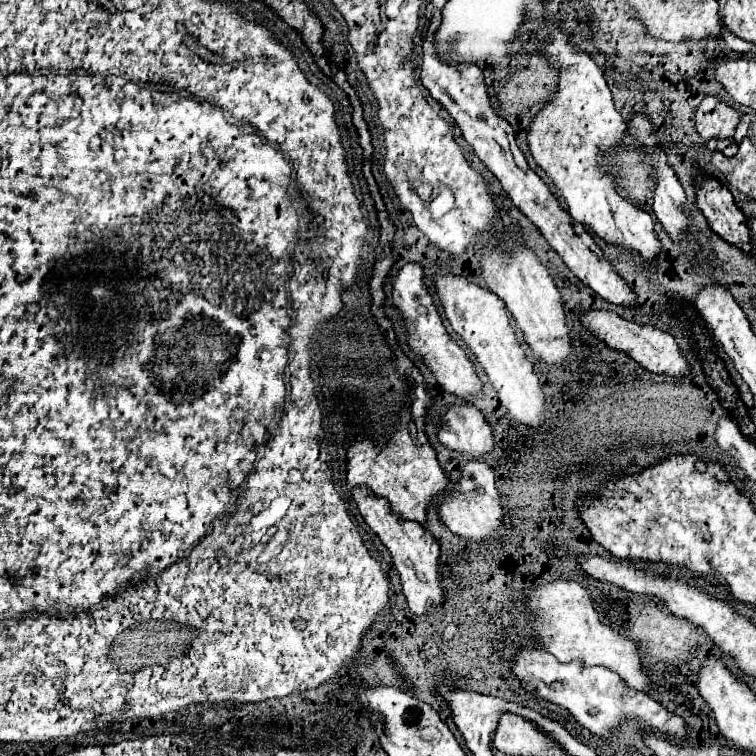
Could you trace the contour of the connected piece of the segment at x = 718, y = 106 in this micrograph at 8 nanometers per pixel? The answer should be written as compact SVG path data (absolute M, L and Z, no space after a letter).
M706 95L696 111L696 131L702 135L702 139L726 139L734 135L734 129L740 121L740 111L726 105L716 95Z

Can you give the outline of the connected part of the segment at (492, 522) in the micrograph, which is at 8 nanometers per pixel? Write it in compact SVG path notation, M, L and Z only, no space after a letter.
M470 459L458 481L458 487L446 495L444 503L440 505L440 519L442 523L456 535L472 539L472 541L488 541L488 539L502 539L506 531L504 523L504 507L500 499L500 491L494 483L494 471L476 459Z

